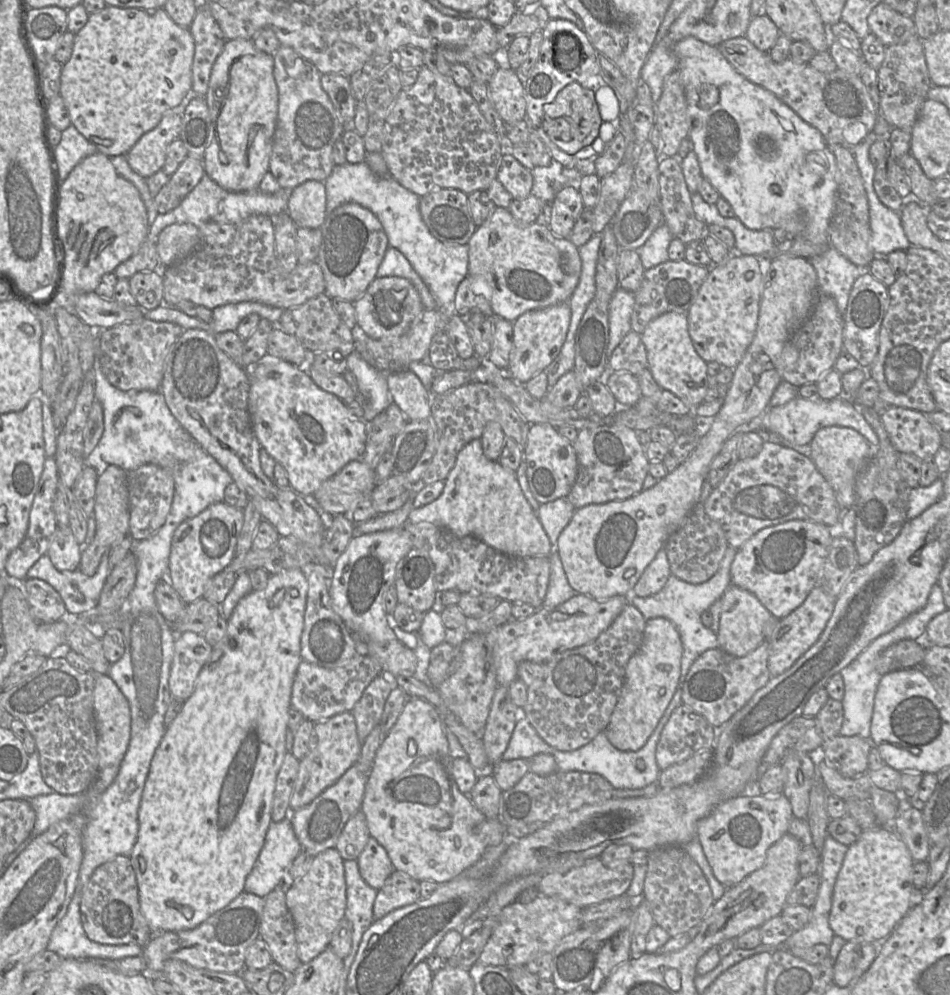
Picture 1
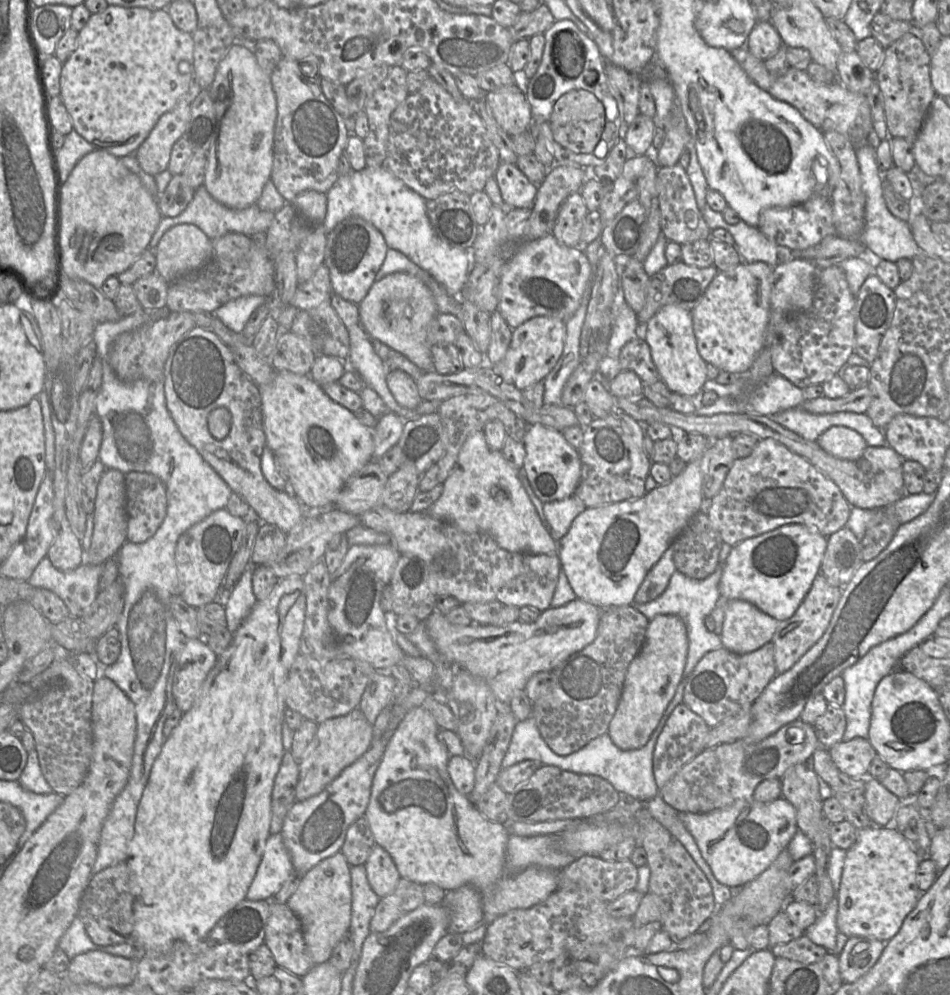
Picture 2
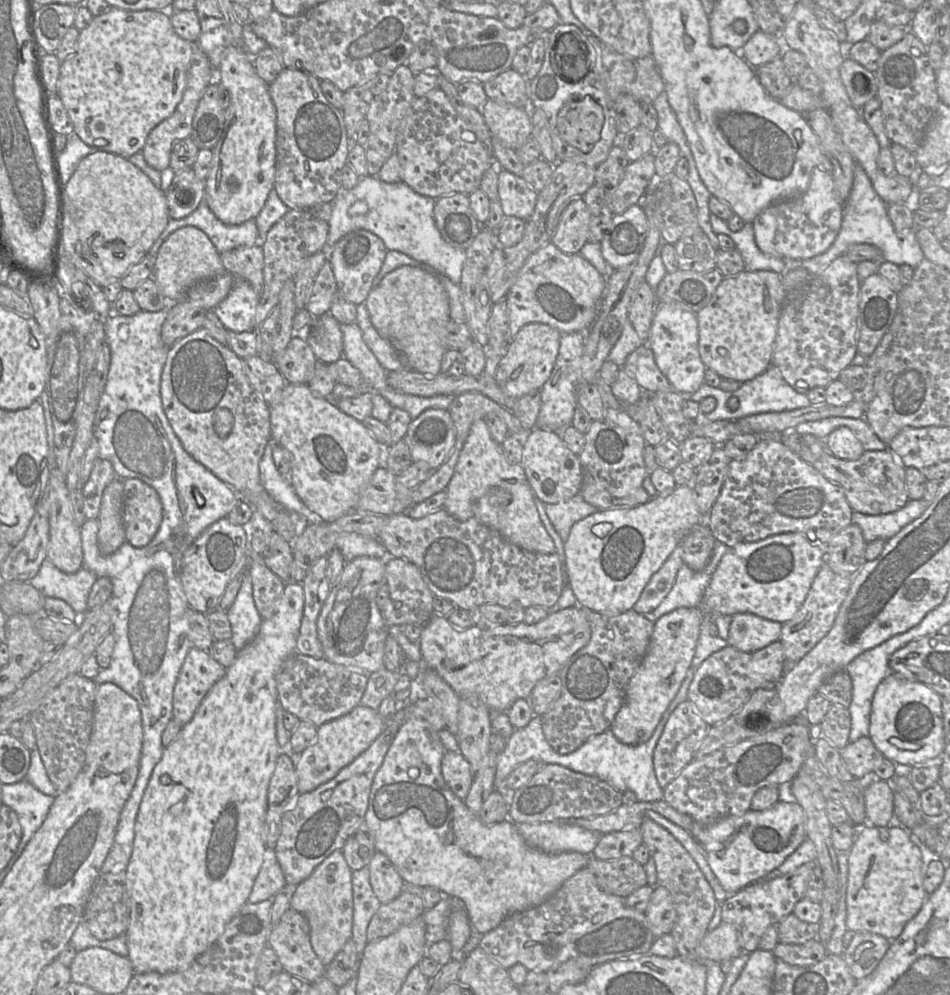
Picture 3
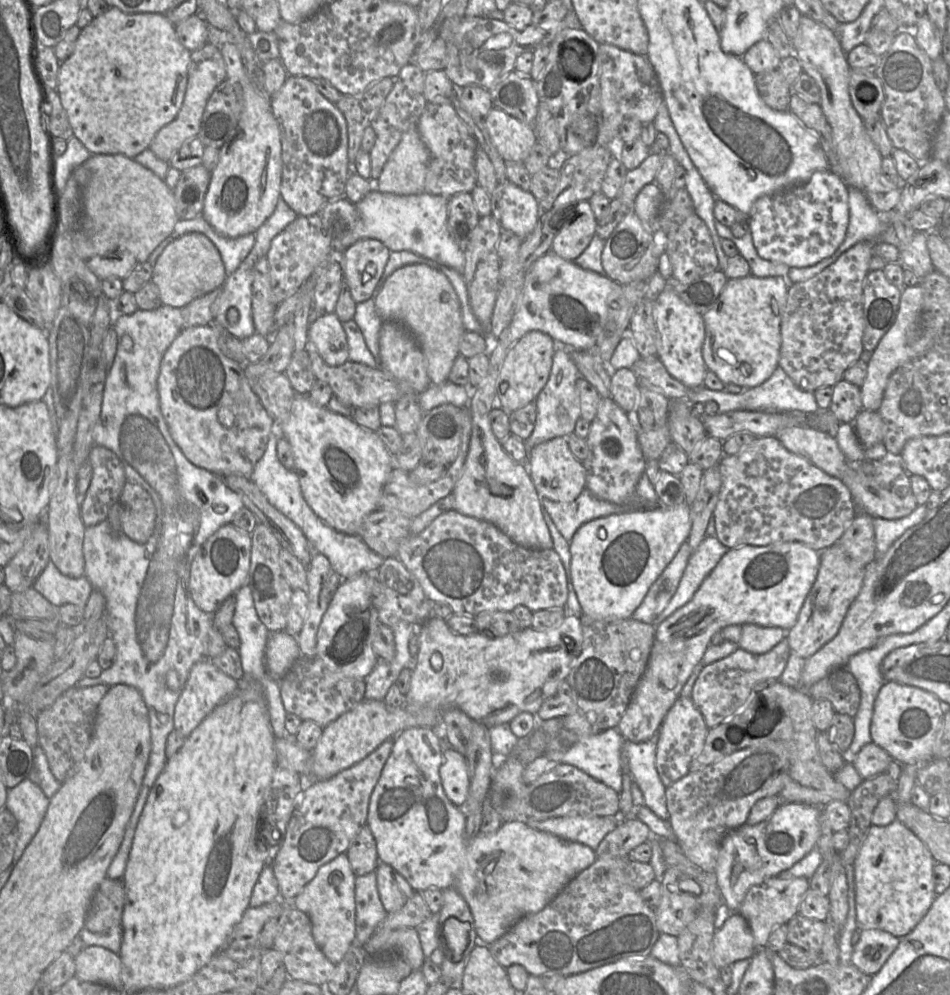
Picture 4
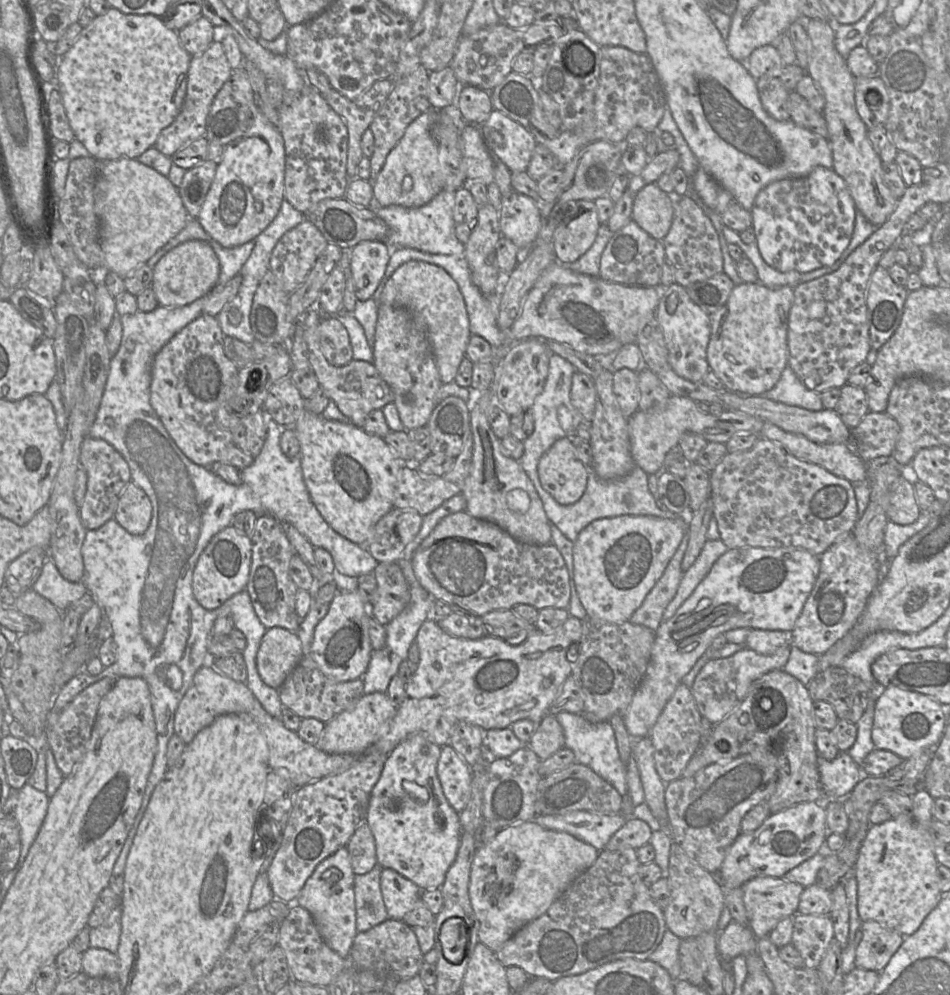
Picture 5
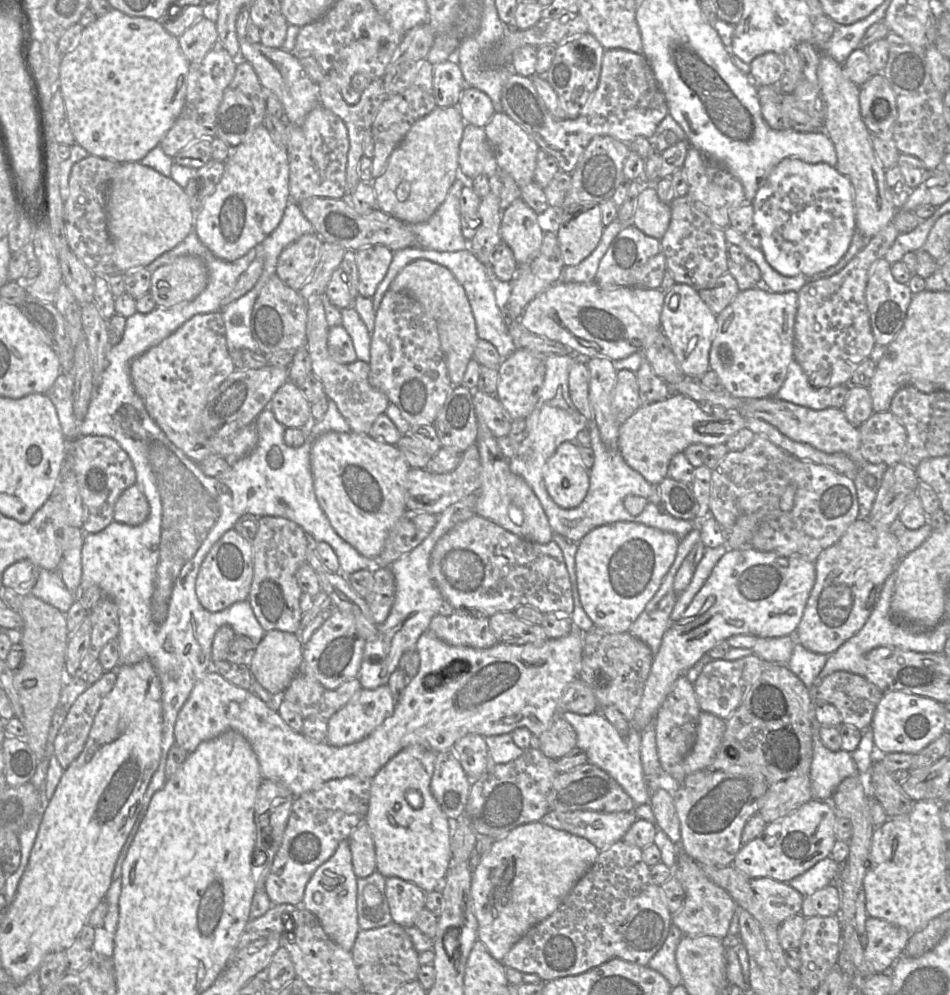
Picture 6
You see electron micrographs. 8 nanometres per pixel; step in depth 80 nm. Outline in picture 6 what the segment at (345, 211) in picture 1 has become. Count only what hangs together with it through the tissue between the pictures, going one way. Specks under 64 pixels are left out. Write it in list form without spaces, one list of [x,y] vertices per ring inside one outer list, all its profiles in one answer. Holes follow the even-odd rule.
[[[380,244],[362,247],[355,251],[358,267],[360,296],[372,298],[385,277],[393,258],[393,251]]]

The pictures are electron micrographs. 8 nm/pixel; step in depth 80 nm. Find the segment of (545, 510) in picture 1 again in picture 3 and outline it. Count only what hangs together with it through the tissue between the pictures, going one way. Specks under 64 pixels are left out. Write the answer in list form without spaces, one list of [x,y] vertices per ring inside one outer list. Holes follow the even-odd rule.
[[[577,494],[565,502],[545,504],[545,510],[553,527],[565,542],[572,526],[598,511],[598,508],[587,503],[580,494]]]

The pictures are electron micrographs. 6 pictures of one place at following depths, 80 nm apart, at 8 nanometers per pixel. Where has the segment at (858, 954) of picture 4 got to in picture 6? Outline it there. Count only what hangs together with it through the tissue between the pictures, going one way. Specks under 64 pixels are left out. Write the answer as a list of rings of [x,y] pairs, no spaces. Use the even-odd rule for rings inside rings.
[[[869,917],[865,923],[867,946],[864,958],[874,973],[885,973],[892,968],[904,949],[910,933],[897,925],[882,919]]]

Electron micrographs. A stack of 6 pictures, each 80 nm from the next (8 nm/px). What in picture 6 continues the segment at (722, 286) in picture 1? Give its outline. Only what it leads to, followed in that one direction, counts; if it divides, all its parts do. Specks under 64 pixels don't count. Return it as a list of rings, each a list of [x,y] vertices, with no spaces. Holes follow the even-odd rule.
[[[763,285],[740,291],[735,299],[716,315],[716,331],[709,353],[709,368],[713,370],[725,391],[739,398],[775,397],[784,383],[794,352],[794,326],[798,309],[795,291],[775,293]]]

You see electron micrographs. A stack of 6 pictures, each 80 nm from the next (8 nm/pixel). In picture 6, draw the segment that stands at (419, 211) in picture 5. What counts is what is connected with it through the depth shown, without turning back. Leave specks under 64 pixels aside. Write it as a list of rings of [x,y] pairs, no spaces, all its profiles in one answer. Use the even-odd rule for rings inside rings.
[[[459,177],[451,186],[444,202],[427,221],[408,225],[417,238],[418,246],[439,252],[457,252],[469,248],[469,241],[463,237],[460,224],[460,196],[463,187],[469,182]]]

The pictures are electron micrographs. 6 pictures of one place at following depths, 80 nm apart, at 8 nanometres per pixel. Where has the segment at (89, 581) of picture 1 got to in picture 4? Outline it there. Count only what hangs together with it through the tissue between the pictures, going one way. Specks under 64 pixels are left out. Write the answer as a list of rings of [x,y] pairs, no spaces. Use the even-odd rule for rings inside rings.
[[[48,561],[32,587],[55,607],[64,604],[85,607],[93,590],[85,575],[80,578],[66,577],[51,561]]]

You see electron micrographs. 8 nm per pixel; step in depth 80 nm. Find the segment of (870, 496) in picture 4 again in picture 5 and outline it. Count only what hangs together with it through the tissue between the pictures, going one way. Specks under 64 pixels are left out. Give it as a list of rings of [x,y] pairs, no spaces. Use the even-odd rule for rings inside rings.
[[[901,475],[892,484],[886,509],[888,521],[898,525],[909,525],[918,519],[921,509],[916,500],[914,483]]]

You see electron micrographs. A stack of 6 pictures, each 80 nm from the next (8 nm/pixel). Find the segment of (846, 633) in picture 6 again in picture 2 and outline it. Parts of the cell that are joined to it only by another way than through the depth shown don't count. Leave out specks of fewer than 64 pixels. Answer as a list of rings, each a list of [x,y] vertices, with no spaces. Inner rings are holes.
[[[821,573],[815,577],[808,594],[796,612],[789,619],[779,622],[772,637],[777,674],[789,670],[823,636],[841,594],[842,588],[830,585]]]

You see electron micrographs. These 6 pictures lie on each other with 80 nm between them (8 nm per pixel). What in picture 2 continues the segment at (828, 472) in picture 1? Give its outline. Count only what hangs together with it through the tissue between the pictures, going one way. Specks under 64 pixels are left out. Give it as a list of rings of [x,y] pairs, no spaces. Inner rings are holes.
[[[845,426],[830,427],[816,442],[829,454],[845,460],[859,459],[868,446],[858,432]]]

